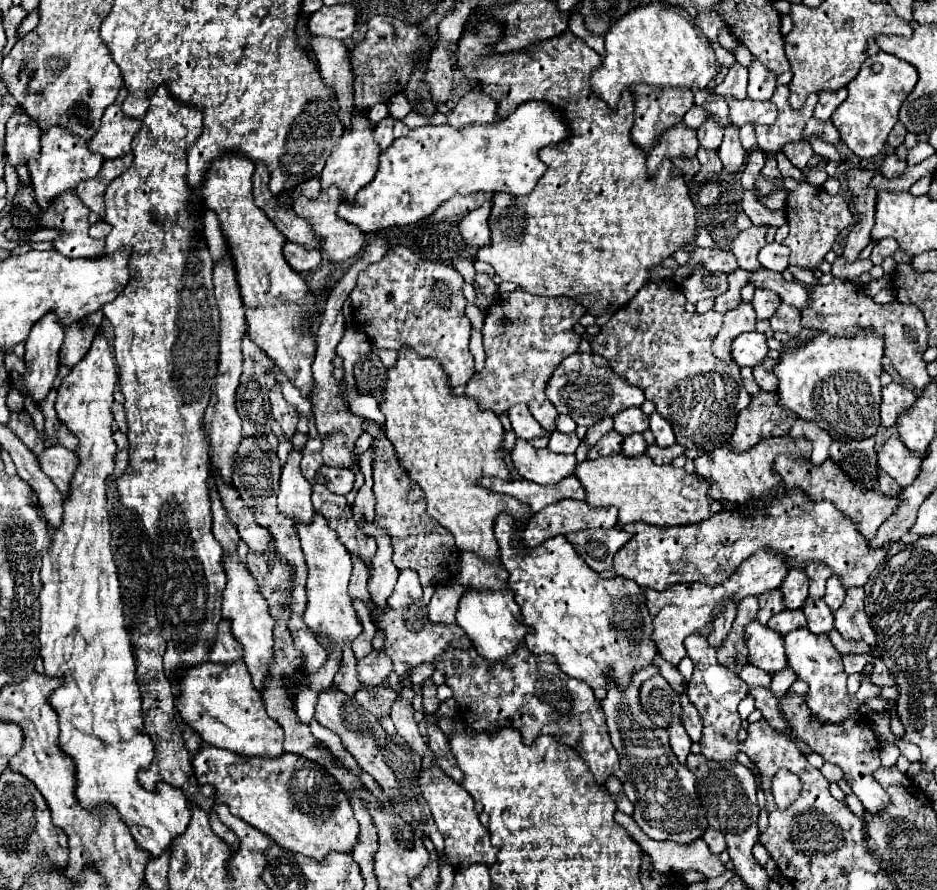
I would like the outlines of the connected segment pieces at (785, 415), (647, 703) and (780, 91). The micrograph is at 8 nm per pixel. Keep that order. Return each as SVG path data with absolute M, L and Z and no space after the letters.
M760 390L738 414L738 424L730 438L730 444L736 450L748 450L760 440L772 436L788 436L794 420L796 414L792 410L778 406L778 392Z
M656 674L654 678L648 678L642 684L640 702L642 702L642 708L648 712L650 720L660 728L666 728L668 726L666 722L672 716L680 716L682 712L678 704L678 694L660 674Z
M778 86L774 96L770 98L778 106L778 118L774 126L754 126L758 148L764 154L776 154L782 150L784 144L802 140L802 126L806 126L818 102L818 94L810 94L802 110L792 110L792 106L788 104L788 94L790 94L788 86Z

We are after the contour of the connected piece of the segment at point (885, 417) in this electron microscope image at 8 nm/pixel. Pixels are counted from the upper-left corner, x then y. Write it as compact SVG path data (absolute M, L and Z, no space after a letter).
M890 382L882 388L882 404L880 404L880 418L882 426L894 426L896 418L902 410L910 408L916 402L916 394L902 388L896 382Z

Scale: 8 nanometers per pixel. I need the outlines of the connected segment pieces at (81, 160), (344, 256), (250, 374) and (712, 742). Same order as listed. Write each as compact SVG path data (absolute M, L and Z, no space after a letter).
M50 126L44 134L42 134L42 148L40 148L40 156L36 160L28 162L28 170L30 170L30 178L32 178L32 186L36 192L36 200L40 204L42 210L48 208L48 202L70 188L76 188L78 182L86 180L86 178L94 178L102 166L104 158L100 154L94 154L88 150L88 142L82 142L76 134L70 134L70 130L62 128L62 126Z
M330 186L330 190L322 190L318 198L306 198L306 196L298 196L292 204L294 212L298 216L302 216L304 220L308 220L314 228L316 234L322 236L322 248L324 252L330 256L332 262L344 262L348 260L350 256L354 256L362 244L364 244L364 234L360 230L356 230L356 226L348 224L348 222L342 222L342 218L336 216L336 208L340 204L340 194L338 194L338 188L336 186Z
M244 336L242 350L244 350L244 372L240 378L238 392L236 392L236 408L238 408L238 414L244 424L244 434L246 436L250 436L250 434L264 436L272 424L268 394L270 394L270 388L276 384L276 378L272 374L266 374L266 370L272 366L272 360L250 340L250 336Z
M692 634L690 638L686 638L686 652L688 652L688 658L694 662L694 672L686 686L686 694L688 694L690 702L696 706L696 710L700 712L700 718L704 724L702 738L700 738L702 754L716 762L722 762L722 760L734 762L736 754L738 754L738 736L736 734L740 728L738 704L746 698L748 686L746 686L746 682L740 680L738 674L734 674L730 668L722 666L716 660L716 650L708 644L706 636Z

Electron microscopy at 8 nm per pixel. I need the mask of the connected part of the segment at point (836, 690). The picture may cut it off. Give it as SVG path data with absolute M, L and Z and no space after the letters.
M798 628L792 630L790 634L784 636L784 646L786 646L786 656L788 664L794 668L800 680L806 680L810 684L810 690L806 694L810 710L818 716L822 722L840 722L846 720L852 712L858 712L858 706L866 698L876 698L880 688L870 682L870 674L866 674L864 682L860 684L858 694L848 694L846 692L846 674L842 668L842 654L830 644L826 634L810 634L808 628Z

